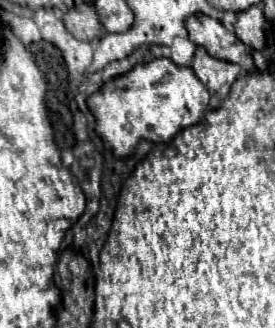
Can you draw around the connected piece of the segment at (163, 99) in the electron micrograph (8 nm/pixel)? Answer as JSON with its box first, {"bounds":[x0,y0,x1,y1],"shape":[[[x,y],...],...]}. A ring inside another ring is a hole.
{"bounds":[88,57,208,157],"shape":[[[160,57],[148,63],[138,63],[128,73],[102,85],[102,89],[88,97],[88,107],[96,119],[96,133],[104,141],[104,147],[116,157],[130,157],[140,139],[152,143],[170,141],[180,129],[202,121],[208,99],[208,89],[190,67]]]}

